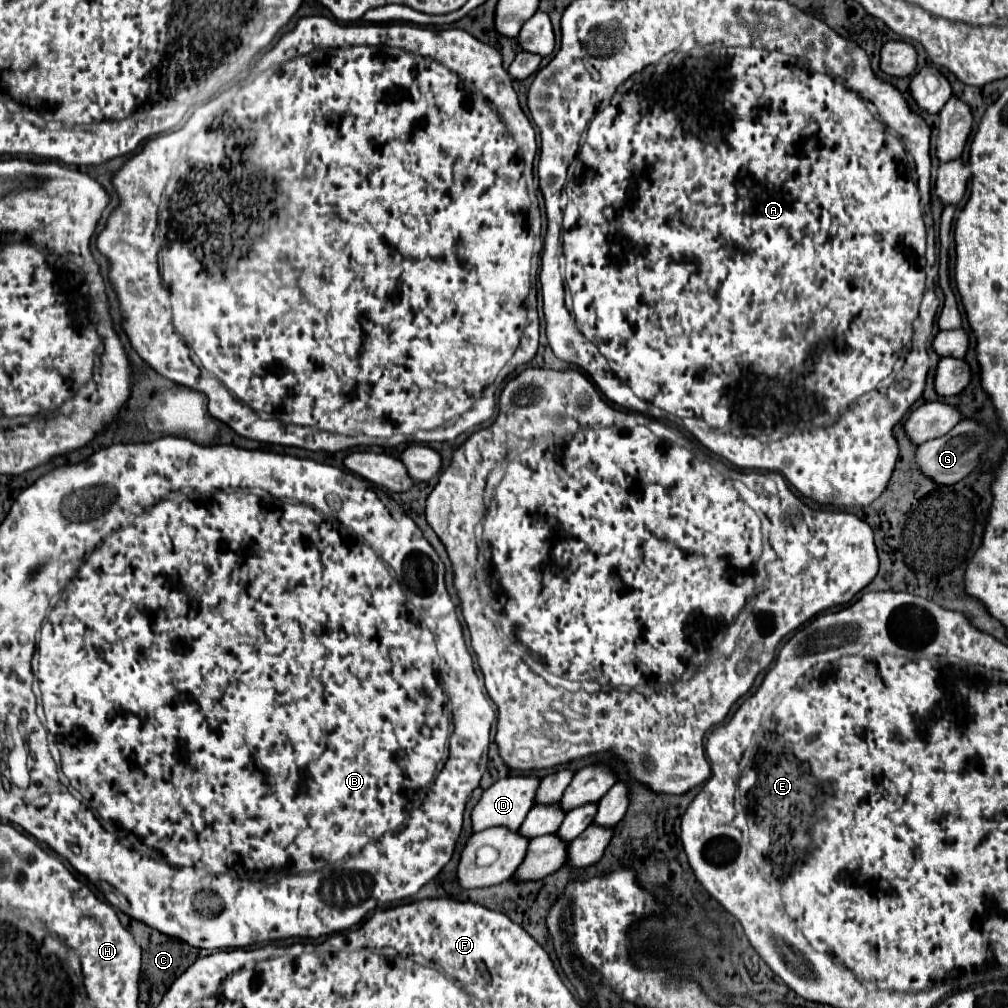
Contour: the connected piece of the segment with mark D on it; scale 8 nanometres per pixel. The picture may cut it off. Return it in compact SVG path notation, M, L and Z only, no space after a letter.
M507 775L493 783L471 811L473 833L489 827L507 827L509 831L517 831L517 827L521 827L525 815L533 807L533 791L537 791L537 783L539 779L533 775Z

